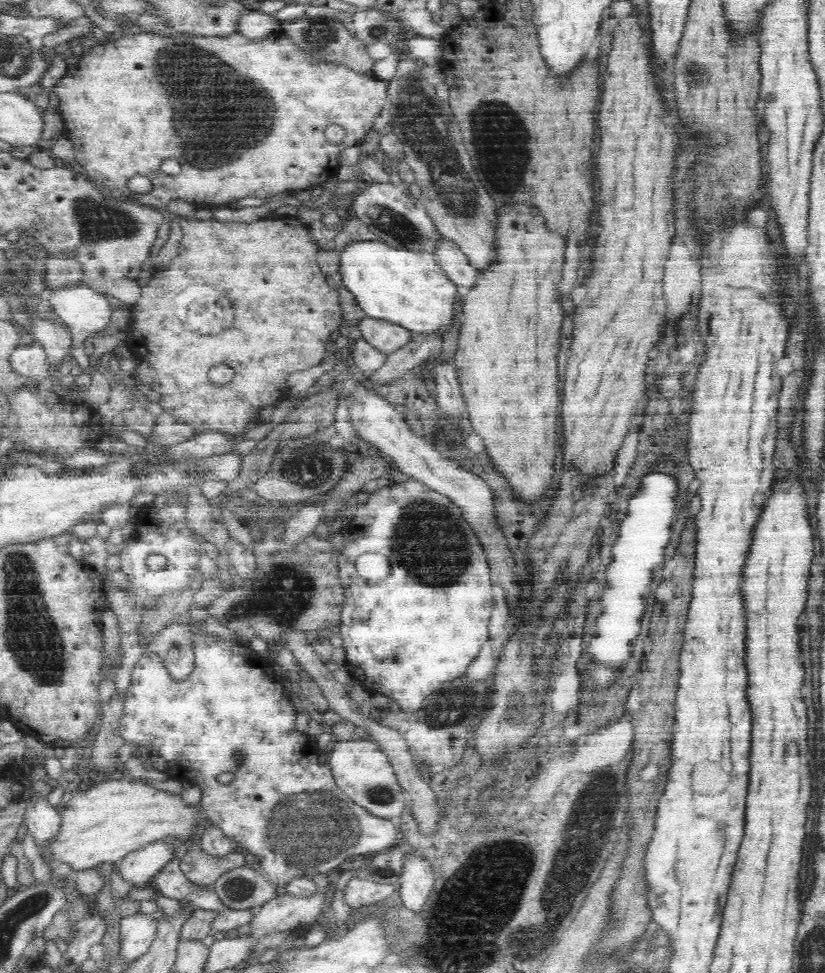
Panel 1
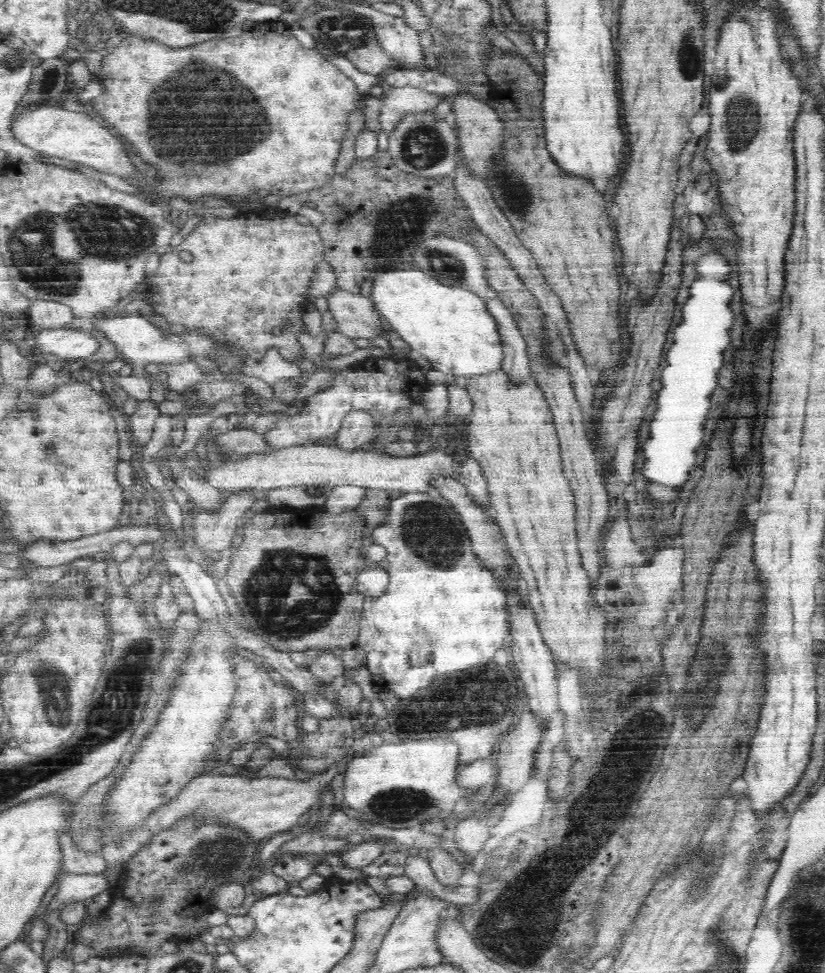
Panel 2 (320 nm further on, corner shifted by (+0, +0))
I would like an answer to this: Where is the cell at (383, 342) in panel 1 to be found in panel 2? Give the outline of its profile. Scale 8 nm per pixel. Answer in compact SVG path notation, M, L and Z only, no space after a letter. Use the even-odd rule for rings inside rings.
M336 290L332 296L327 298L329 302L329 315L335 317L338 332L348 338L376 338L376 336L386 335L388 326L382 322L381 314L374 309L372 301L361 294L352 294Z

